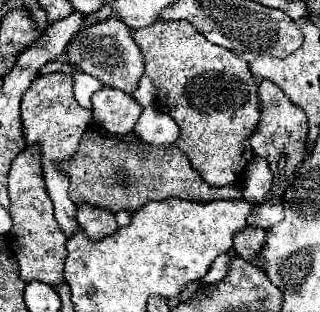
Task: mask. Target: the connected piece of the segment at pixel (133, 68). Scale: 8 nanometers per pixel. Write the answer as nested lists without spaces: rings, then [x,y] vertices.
[[[109,18],[107,22],[99,22],[95,26],[89,26],[89,30],[79,30],[75,38],[67,44],[67,56],[71,64],[81,68],[81,72],[91,74],[99,78],[105,86],[119,88],[127,94],[135,90],[135,80],[143,76],[143,52],[135,44],[131,36],[131,28],[119,20],[119,18]]]

